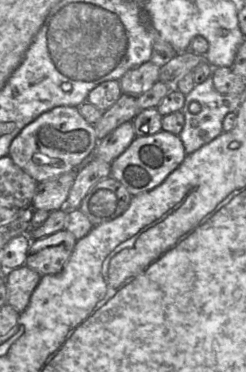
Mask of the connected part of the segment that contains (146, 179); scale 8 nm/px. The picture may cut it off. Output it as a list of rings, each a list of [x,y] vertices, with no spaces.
[[[161,130],[138,137],[111,163],[111,177],[121,182],[132,196],[148,192],[164,180],[183,162],[187,153],[179,135]]]

